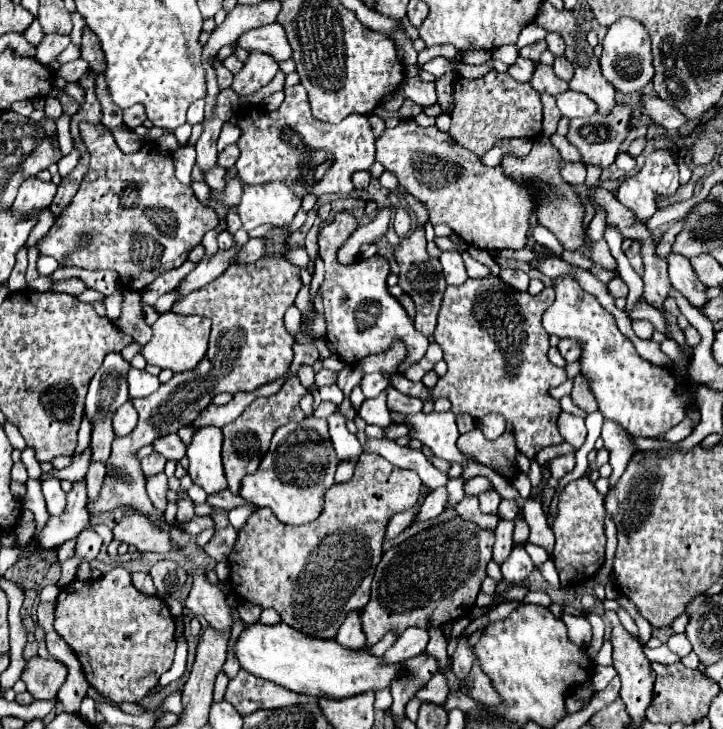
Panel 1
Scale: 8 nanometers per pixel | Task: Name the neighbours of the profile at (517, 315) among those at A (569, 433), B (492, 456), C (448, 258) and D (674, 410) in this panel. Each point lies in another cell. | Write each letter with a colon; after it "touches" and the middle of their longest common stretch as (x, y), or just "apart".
A: touches (558, 428)
B: touches (515, 440)
C: touches (459, 285)
D: touches (545, 310)

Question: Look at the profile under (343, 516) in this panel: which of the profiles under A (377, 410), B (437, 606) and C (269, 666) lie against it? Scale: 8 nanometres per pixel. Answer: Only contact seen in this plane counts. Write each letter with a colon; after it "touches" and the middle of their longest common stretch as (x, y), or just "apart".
A: apart
B: touches (371, 583)
C: touches (305, 634)

